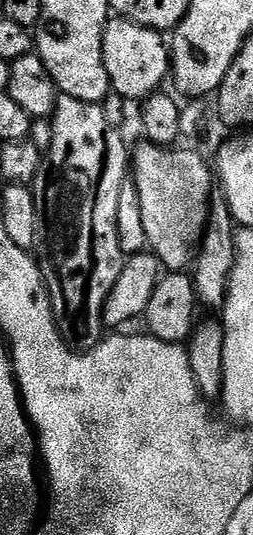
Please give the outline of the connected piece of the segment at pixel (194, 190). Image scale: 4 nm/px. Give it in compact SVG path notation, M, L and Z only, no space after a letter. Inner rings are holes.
M141 142L131 152L131 180L143 210L147 245L162 269L169 272L183 272L192 265L209 227L209 206L215 195L215 172L210 161L208 164L199 153L181 147Z

